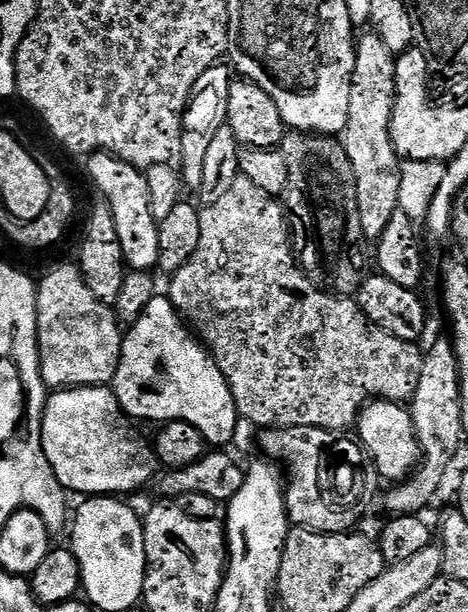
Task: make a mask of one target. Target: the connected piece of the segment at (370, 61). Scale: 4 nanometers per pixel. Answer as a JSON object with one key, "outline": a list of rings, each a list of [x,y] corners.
{"outline":[[[378,34],[358,37],[355,65],[349,90],[349,118],[341,133],[341,143],[357,178],[357,210],[361,210],[361,230],[367,242],[379,241],[395,211],[399,210],[401,157],[393,146],[391,119],[395,105],[396,53],[385,46]]]}

